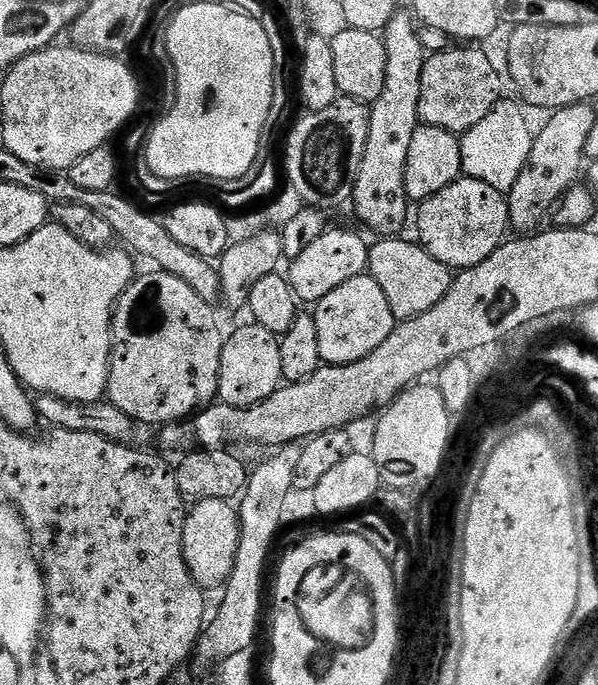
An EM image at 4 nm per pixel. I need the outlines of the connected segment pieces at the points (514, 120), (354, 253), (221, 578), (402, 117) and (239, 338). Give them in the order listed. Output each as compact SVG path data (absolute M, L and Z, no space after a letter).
M508 99L499 100L494 110L490 110L490 114L478 122L478 126L460 136L463 175L470 180L486 182L486 186L494 186L494 190L505 194L512 189L514 182L518 182L518 174L522 174L530 158L534 135L534 128L528 125L528 116L523 112L525 109L521 101Z
M329 227L315 240L311 246L306 246L298 258L287 265L286 275L289 284L296 291L297 301L315 305L316 301L326 298L330 290L338 290L342 282L350 282L350 278L365 275L368 270L369 241L364 241L356 232L348 228Z
M198 500L188 508L186 526L182 534L182 546L184 547L184 557L188 563L188 568L197 584L205 590L211 588L219 589L227 584L228 576L236 565L236 555L238 554L238 542L240 541L240 518L237 509L226 500Z
M404 10L397 11L395 18L382 33L384 49L386 50L386 82L382 82L382 94L370 104L370 134L366 138L366 150L362 158L360 173L354 186L354 194L350 201L351 207L356 207L356 216L380 238L396 238L401 235L404 223L410 220L410 201L404 185L404 163L406 154L410 154L410 138L414 138L416 129L421 123L418 102L422 94L422 70L426 59L424 50L417 36L418 24Z
M247 322L237 332L228 332L222 346L222 362L218 370L219 403L230 406L254 406L270 394L274 394L285 383L282 374L282 350L280 336L266 330L266 326Z

